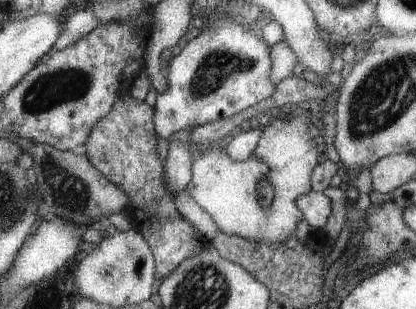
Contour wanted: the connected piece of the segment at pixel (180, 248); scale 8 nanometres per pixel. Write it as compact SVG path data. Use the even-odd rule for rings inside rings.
M125 94L96 122L79 149L103 177L129 196L128 207L123 210L128 212L153 255L155 279L163 281L183 261L205 249L209 242L175 208L175 196L162 180L163 164L155 153L156 137L153 108Z

